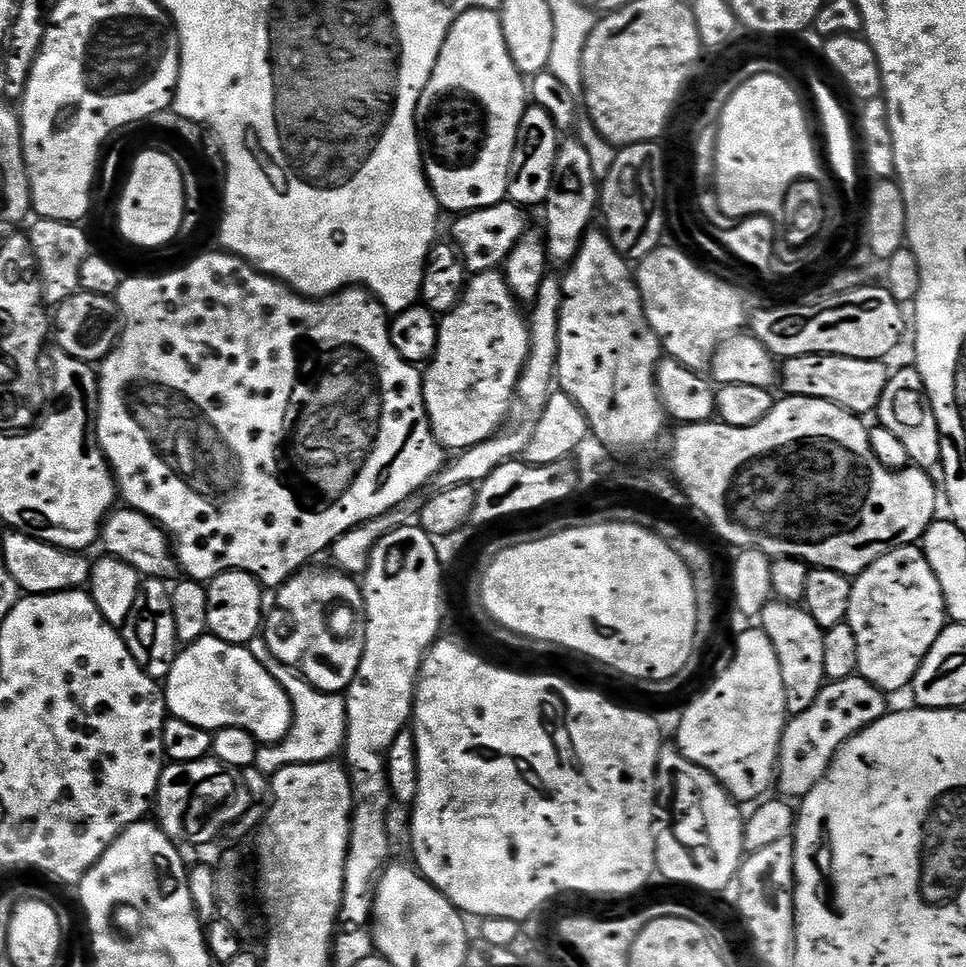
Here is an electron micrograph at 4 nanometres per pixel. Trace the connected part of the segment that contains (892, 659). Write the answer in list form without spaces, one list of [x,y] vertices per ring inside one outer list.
[[[923,547],[889,548],[869,568],[852,580],[847,624],[854,630],[858,645],[859,676],[866,678],[886,694],[900,692],[911,685],[918,666],[926,658],[930,646],[938,642],[938,634],[949,623],[942,586],[926,562]]]

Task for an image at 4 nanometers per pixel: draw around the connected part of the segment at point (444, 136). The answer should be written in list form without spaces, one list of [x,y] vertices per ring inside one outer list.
[[[491,8],[466,10],[466,14],[459,16],[454,26],[450,26],[446,42],[442,42],[438,62],[434,62],[430,82],[426,82],[422,98],[418,98],[416,111],[416,123],[426,145],[424,172],[445,213],[477,212],[480,208],[505,203],[518,126],[528,107],[530,88],[514,66],[510,50],[506,50],[506,34],[502,34],[499,11]]]

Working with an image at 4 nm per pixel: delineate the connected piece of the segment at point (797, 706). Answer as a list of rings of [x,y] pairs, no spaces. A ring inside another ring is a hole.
[[[773,599],[759,614],[759,627],[770,638],[774,654],[778,654],[778,666],[782,666],[782,686],[786,686],[786,706],[792,716],[802,714],[814,706],[814,698],[823,690],[826,683],[826,666],[822,651],[825,629],[810,618],[807,608],[795,604],[785,604]]]

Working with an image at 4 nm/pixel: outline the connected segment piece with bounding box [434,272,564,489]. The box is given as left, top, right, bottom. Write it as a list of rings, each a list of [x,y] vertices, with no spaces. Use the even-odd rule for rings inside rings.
[[[550,272],[543,279],[536,299],[532,302],[532,316],[530,312],[527,317],[530,350],[516,387],[516,405],[511,418],[496,435],[478,446],[463,449],[457,455],[460,457],[453,464],[451,461],[445,466],[436,475],[434,484],[437,489],[462,486],[463,484],[479,485],[480,481],[485,480],[490,474],[494,474],[494,470],[498,470],[498,466],[502,466],[508,460],[523,457],[526,446],[530,443],[530,437],[534,435],[534,426],[538,426],[540,412],[544,408],[545,402],[548,401],[554,384],[561,302],[563,300],[563,279],[558,274],[556,276],[556,273]]]

